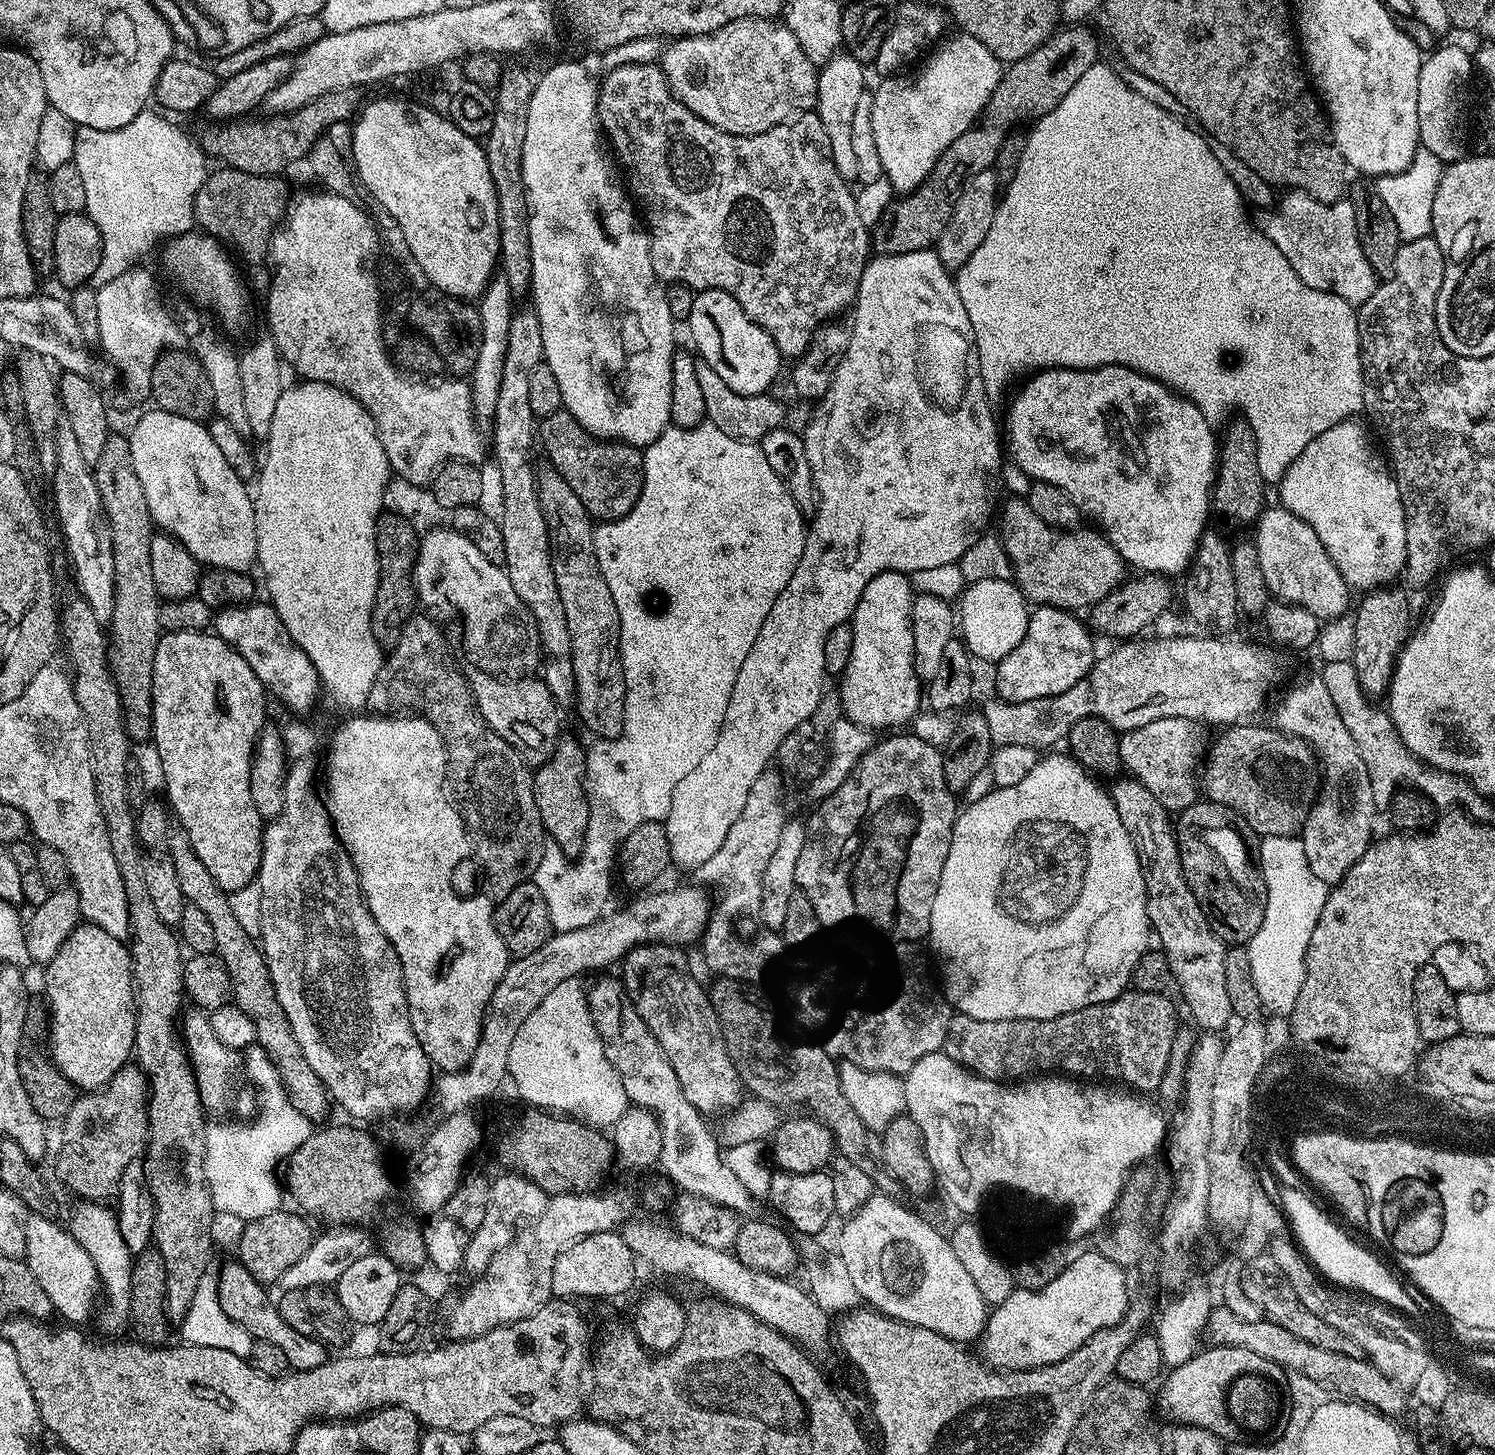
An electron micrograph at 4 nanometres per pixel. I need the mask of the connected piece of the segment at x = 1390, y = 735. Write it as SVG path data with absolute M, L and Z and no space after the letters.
M1329 660L1323 666L1322 678L1326 682L1326 690L1330 690L1334 706L1344 708L1344 720L1348 720L1348 728L1352 728L1352 736L1362 754L1362 762L1366 762L1366 767L1372 768L1372 780L1376 780L1376 788L1380 788L1380 792L1388 792L1388 788L1392 788L1400 776L1404 776L1404 768L1413 764L1412 753L1401 743L1387 711L1380 709L1379 712L1372 705L1375 703L1362 690L1358 682L1358 670L1354 670L1351 660Z

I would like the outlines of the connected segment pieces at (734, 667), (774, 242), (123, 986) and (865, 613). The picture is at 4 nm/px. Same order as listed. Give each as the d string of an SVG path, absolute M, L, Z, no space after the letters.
M702 423L693 428L669 426L664 429L656 441L643 449L644 453L644 485L640 491L638 502L626 515L617 520L606 520L597 523L592 530L594 554L598 558L598 566L602 570L602 578L606 578L606 586L610 586L610 594L614 598L614 606L620 619L620 661L626 682L626 706L624 707L624 725L622 734L617 740L597 739L596 745L586 752L586 787L591 799L596 800L612 815L612 820L603 820L593 815L588 821L588 833L584 839L584 848L574 862L564 855L561 848L545 847L542 862L538 862L538 870L532 875L531 883L542 890L542 898L550 902L556 900L604 900L607 898L614 880L614 864L604 855L612 848L612 839L616 836L616 824L627 824L627 829L637 828L646 822L663 821L670 810L670 798L674 798L674 786L698 766L702 754L718 742L718 730L726 718L726 706L730 702L730 694L734 686L734 678L738 678L738 670L742 662L746 662L746 654L750 654L750 646L754 646L754 638L758 638L758 630L762 630L762 622L766 622L766 614L774 606L776 599L782 594L786 582L794 574L798 562L802 558L804 543L808 537L806 516L794 502L790 490L774 474L770 462L766 462L766 454L762 454L759 443L751 440L730 438L730 434L722 434L718 426Z
M656 62L620 64L617 68L610 69L605 74L604 80L602 76L598 89L596 113L600 119L600 127L622 169L627 191L638 205L643 223L650 229L652 265L661 281L684 284L693 290L713 288L730 294L738 302L738 306L746 310L746 314L752 321L762 326L762 330L766 330L770 338L774 338L774 346L778 346L780 355L784 358L788 356L795 358L803 354L821 324L839 317L836 315L843 308L848 310L853 307L858 294L859 279L862 278L862 270L870 259L870 228L858 215L853 189L848 189L851 188L849 181L844 180L842 174L838 174L838 166L834 166L834 158L830 154L830 138L826 138L826 129L822 127L822 122L814 114L797 115L794 122L787 126L771 128L757 136L735 136L720 128L710 126L710 122L698 118L698 114L691 112L672 93L672 89L668 86L668 79L664 77L664 71Z
M81 922L43 972L50 1017L46 1048L52 1063L77 1090L89 1093L105 1088L133 1059L136 1046L136 994L129 945L119 936Z
M883 572L878 574L878 578L870 578L866 590L862 590L862 598L858 598L858 606L852 612L850 621L852 633L854 634L854 650L850 650L850 662L846 666L844 675L839 681L840 684L840 704L844 707L843 715L847 719L853 720L858 726L869 730L877 730L876 728L888 728L884 730L896 730L899 724L907 725L916 719L922 708L922 680L916 671L916 655L914 654L914 634L912 633L912 602L914 599L914 591L912 589L909 577L903 572Z

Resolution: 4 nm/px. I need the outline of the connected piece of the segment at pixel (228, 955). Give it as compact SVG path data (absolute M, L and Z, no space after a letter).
M177 834L171 837L170 859L178 874L178 886L182 886L185 901L198 906L198 910L206 914L210 927L214 930L215 953L222 958L222 962L226 962L226 970L232 983L232 1000L246 1014L250 1014L250 1022L254 1022L256 1031L256 1043L260 1044L262 1050L266 1050L266 1054L272 1059L290 1102L307 1120L319 1122L328 1112L330 1097L318 1074L310 1070L310 1062L306 1062L298 1042L292 1037L286 1010L282 1010L276 997L261 945L250 934L246 934L246 930L242 930L228 901L229 893L222 891L218 882L210 878L210 870L202 866L202 858L194 854L187 836Z

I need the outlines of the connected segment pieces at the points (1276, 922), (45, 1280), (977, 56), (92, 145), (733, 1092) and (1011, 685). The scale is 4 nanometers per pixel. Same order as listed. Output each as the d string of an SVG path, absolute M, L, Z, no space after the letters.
M1265 836L1259 841L1260 845L1260 862L1259 866L1264 875L1266 882L1266 918L1262 918L1262 926L1258 926L1258 934L1250 938L1247 944L1248 957L1250 958L1250 974L1254 974L1254 987L1258 989L1258 998L1265 1009L1268 1008L1278 1015L1287 1017L1294 1010L1298 1002L1298 994L1302 990L1304 981L1304 959L1306 958L1306 949L1310 946L1310 934L1314 934L1314 926L1318 926L1318 914L1322 914L1322 906L1326 906L1326 898L1330 891L1329 885L1322 882L1322 878L1314 875L1314 870L1310 870L1310 862L1306 862L1306 850L1304 849L1303 840L1295 840L1289 836Z
M32 1214L25 1219L26 1254L25 1264L38 1284L50 1298L53 1311L70 1324L83 1324L100 1294L97 1270L85 1248L73 1238L71 1231L58 1226L44 1214Z
M949 35L943 42L937 43L927 59L912 70L917 72L893 74L881 79L881 84L872 92L874 139L878 145L878 155L882 158L882 170L892 184L893 193L910 193L928 177L930 170L934 170L934 162L938 162L946 146L950 146L954 138L966 134L966 130L970 130L983 116L984 107L990 102L1000 81L1002 65L996 56L990 54L990 50L986 50L986 46L978 42L978 38L955 35Z
M147 108L135 116L134 120L128 122L126 126L119 127L118 130L94 130L93 128L77 127L76 141L74 142L74 154L72 155L72 163L75 164L78 170L78 175L81 176L82 182L86 189L86 206L84 212L94 222L94 226L98 226L98 234L102 234L102 262L98 262L98 270L94 270L91 283L99 286L104 285L115 279L126 270L137 265L152 248L152 246L160 239L171 238L173 236L181 236L195 229L195 216L193 214L194 200L198 194L198 190L204 185L205 178L208 175L210 168L208 158L204 155L202 147L199 143L191 138L174 123L161 113L152 112L153 109Z
M659 942L631 948L622 961L624 994L638 1010L642 1022L646 1022L650 1034L654 1034L658 1046L662 1046L670 1066L674 1066L686 1102L701 1114L724 1114L742 1100L740 1076L734 1062L730 1062L705 985L696 981L687 958L680 952L683 951L679 947Z
M1037 607L1028 617L1028 629L1025 637L1010 654L1006 654L996 665L996 693L999 699L1006 702L1030 702L1034 698L1046 698L1047 696L1057 696L1070 686L1074 686L1088 675L1092 665L1098 659L1098 651L1092 645L1094 639L1087 623L1080 620L1079 615L1073 614L1066 608L1045 608Z

